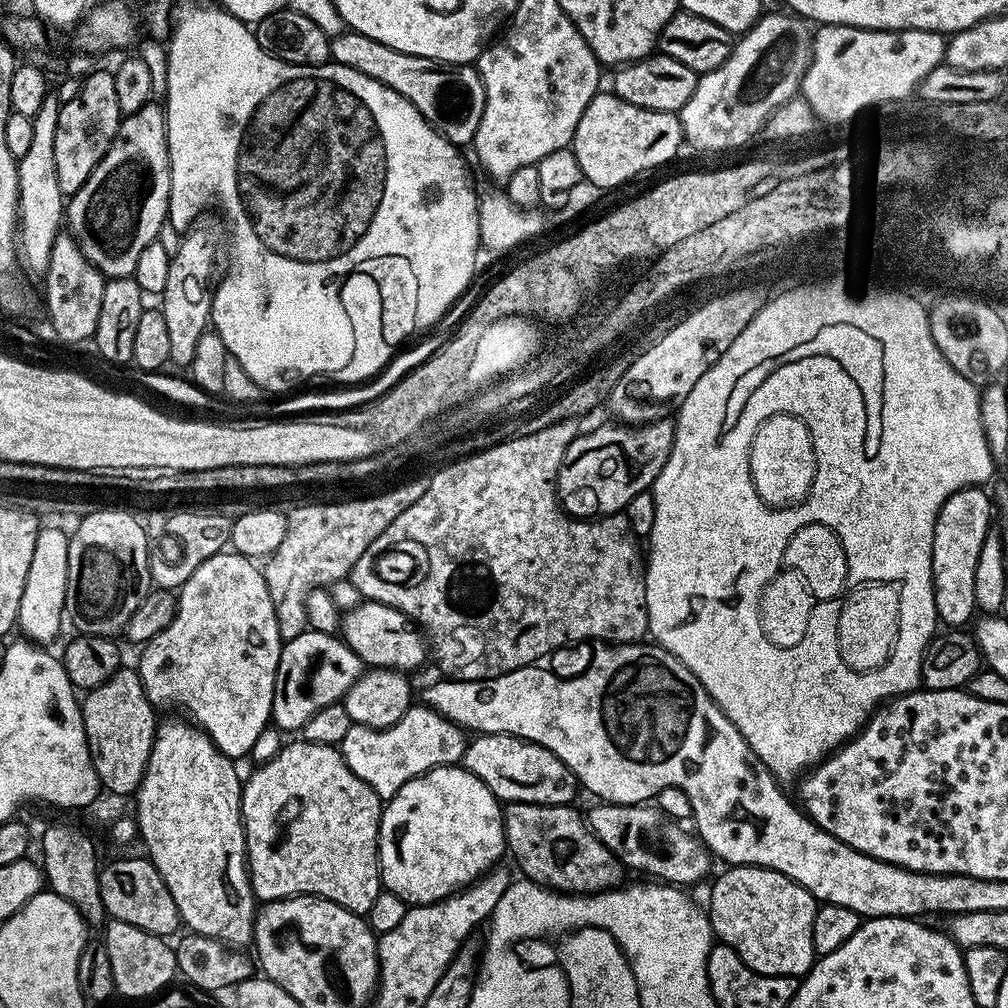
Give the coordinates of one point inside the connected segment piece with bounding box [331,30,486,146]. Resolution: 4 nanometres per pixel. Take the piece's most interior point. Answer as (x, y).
(451, 97)

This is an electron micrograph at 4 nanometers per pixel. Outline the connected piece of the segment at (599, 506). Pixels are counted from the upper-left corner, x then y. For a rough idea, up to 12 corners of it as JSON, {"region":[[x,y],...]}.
{"region":[[671,419],[577,435],[556,476],[570,516],[623,513],[658,478]]}

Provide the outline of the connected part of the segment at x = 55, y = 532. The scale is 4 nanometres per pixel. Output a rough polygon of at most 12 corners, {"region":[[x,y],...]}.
{"region":[[41,527],[17,625],[51,645],[64,622],[69,535]]}

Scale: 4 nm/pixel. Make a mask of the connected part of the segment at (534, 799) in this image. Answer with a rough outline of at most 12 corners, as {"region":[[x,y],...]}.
{"region":[[473,735],[462,767],[509,804],[571,805],[562,758],[521,736]]}

